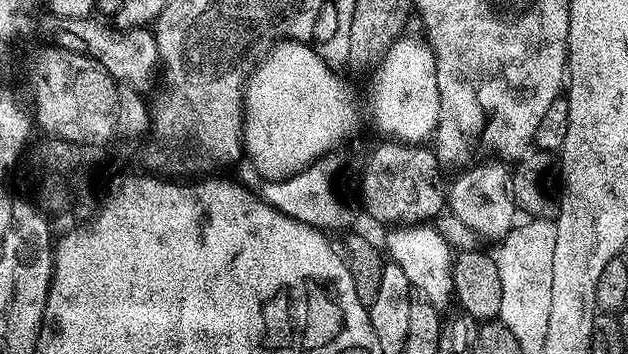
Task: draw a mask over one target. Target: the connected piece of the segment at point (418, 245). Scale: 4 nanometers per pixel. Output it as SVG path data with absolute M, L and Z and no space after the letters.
M427 224L395 226L388 232L391 233L387 236L386 255L397 266L401 266L401 270L405 270L412 289L422 299L429 301L434 308L446 310L450 304L452 306L456 299L454 290L456 257L452 248L445 242L445 238L441 238L441 234L437 234L437 230Z

